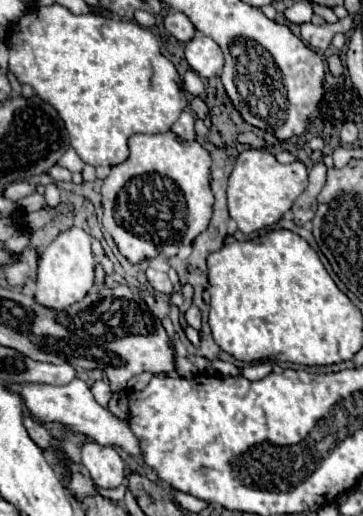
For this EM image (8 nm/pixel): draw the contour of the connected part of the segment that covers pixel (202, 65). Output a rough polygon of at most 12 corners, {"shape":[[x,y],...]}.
{"shape":[[205,34],[187,42],[185,58],[203,78],[225,64],[221,46]]}

